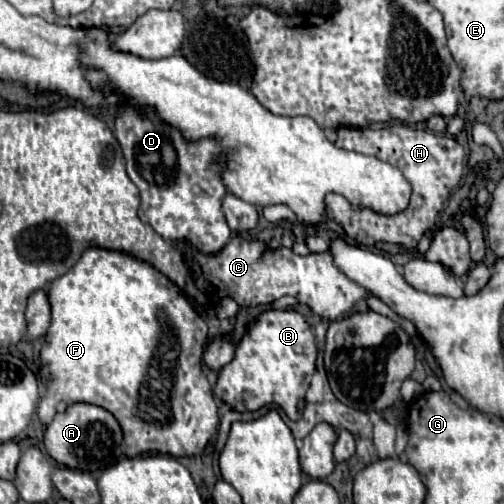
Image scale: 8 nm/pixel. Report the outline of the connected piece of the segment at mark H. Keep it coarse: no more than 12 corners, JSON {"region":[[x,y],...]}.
{"region":[[338,129],[336,145],[398,167],[412,183],[392,217],[326,195],[328,217],[360,247],[414,249],[460,183],[454,137]]}

